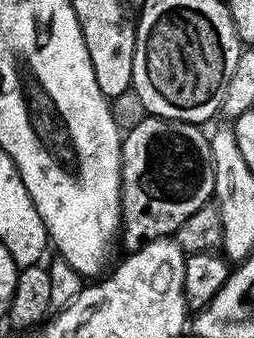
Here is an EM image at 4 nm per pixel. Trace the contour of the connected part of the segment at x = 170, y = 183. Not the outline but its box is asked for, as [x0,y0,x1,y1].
[119,114,215,252]

